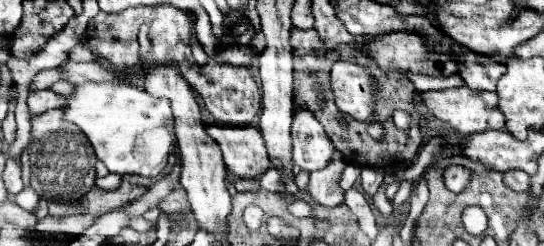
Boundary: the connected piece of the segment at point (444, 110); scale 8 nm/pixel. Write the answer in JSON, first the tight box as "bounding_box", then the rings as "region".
{"bounding_box":[423,85,505,135],"region":[[[463,85],[455,89],[443,89],[443,91],[425,91],[423,99],[437,119],[449,123],[453,129],[461,133],[471,135],[471,133],[491,131],[491,129],[505,129],[505,115],[499,109],[499,97],[493,91],[475,91]]]}

